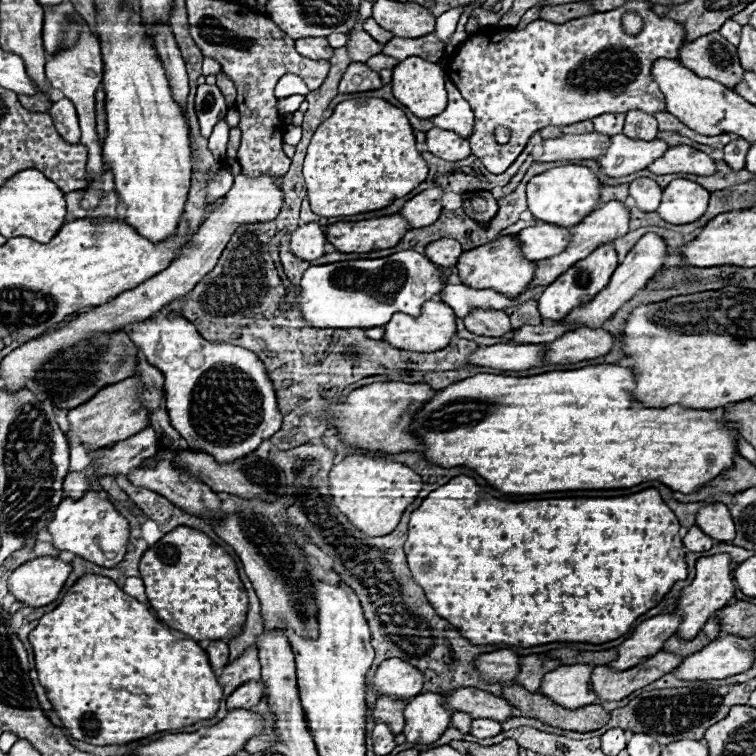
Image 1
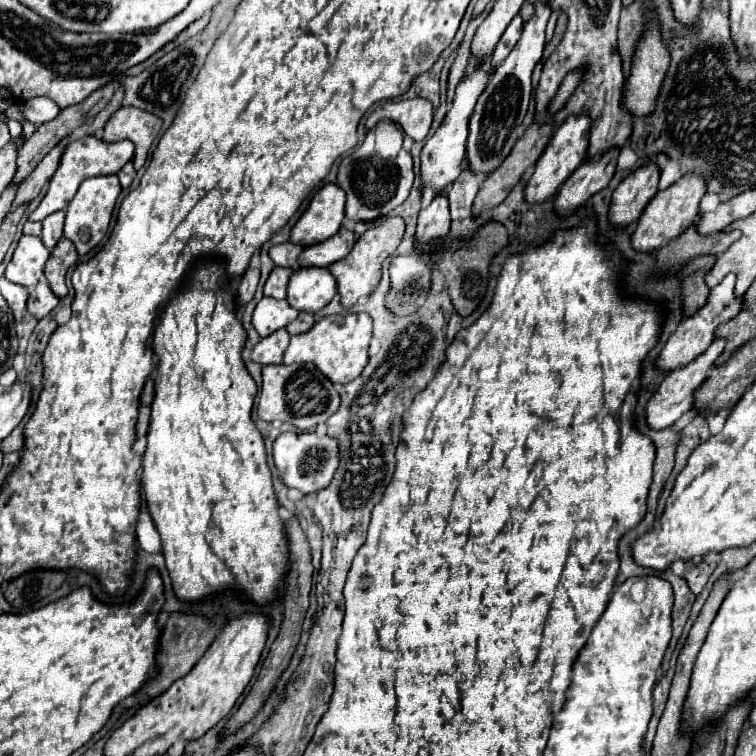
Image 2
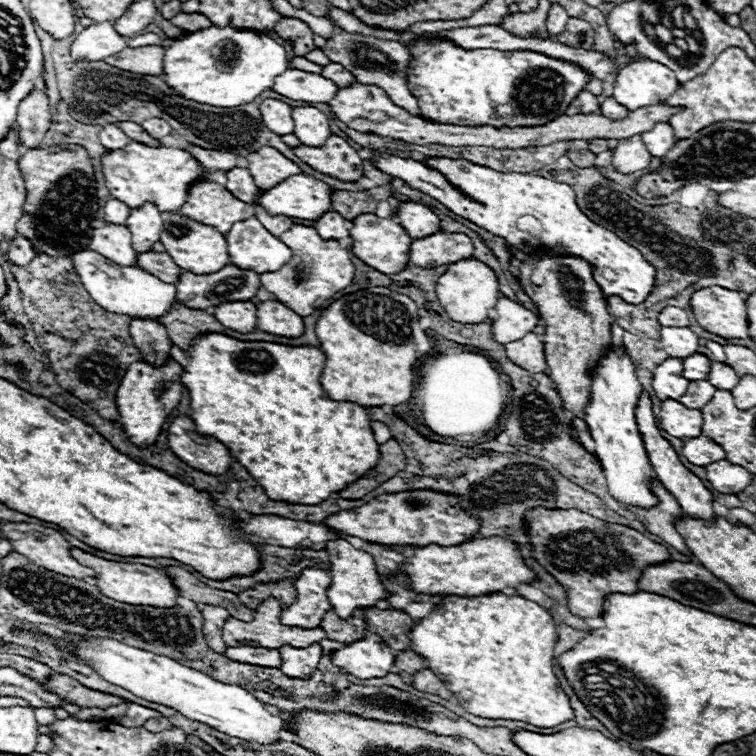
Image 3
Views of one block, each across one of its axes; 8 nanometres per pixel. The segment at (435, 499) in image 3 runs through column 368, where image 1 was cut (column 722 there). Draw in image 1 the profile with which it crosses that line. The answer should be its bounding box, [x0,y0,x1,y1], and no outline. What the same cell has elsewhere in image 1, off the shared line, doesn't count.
[696,502,736,542]

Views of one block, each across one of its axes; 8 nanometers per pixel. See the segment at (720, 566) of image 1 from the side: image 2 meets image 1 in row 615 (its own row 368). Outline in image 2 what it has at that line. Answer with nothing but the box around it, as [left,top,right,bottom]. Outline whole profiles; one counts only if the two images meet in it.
[646,338,726,430]

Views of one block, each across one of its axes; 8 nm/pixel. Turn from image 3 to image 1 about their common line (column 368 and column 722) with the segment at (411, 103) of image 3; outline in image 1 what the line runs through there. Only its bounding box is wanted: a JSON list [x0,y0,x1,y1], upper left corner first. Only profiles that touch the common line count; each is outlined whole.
[680,32,744,88]

